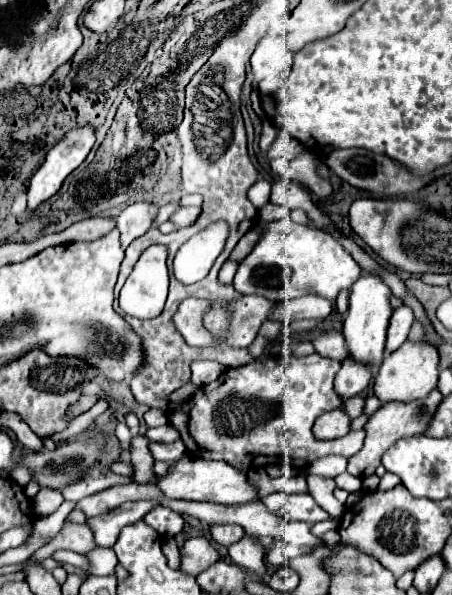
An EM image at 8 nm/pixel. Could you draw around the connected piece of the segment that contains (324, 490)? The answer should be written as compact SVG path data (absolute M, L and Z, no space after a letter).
M308 475L308 489L310 489L310 495L316 499L316 503L320 507L324 507L330 517L342 517L345 511L345 505L341 504L332 495L336 483L334 479L328 479L328 477L318 477L318 475Z

